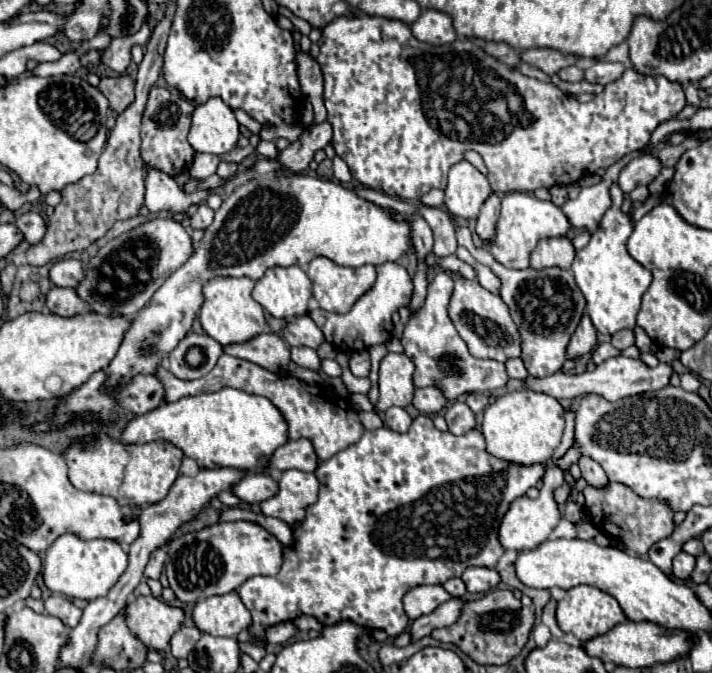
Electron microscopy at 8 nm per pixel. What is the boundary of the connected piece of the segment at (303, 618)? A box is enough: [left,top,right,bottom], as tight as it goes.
[294,615,322,633]

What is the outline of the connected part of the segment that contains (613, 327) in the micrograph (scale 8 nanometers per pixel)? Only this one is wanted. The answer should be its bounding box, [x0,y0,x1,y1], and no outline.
[572,183,652,335]

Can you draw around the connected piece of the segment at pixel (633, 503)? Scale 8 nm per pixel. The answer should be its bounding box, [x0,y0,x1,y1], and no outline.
[584,481,674,557]

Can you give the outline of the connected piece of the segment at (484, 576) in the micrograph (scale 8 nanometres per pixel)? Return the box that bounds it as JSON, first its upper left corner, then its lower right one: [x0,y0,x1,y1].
[462,567,500,595]

